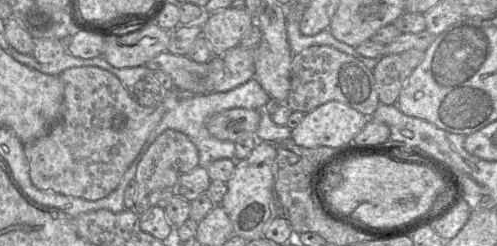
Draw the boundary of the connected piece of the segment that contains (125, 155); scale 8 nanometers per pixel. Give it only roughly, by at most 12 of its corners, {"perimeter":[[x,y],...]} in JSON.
{"perimeter":[[72,67],[62,117],[24,143],[34,186],[86,200],[118,187],[185,98],[142,106],[113,73]]}

